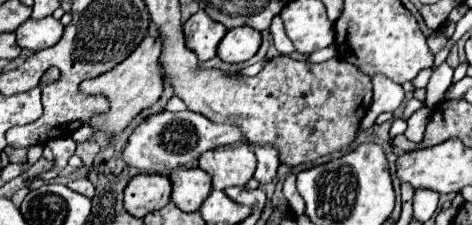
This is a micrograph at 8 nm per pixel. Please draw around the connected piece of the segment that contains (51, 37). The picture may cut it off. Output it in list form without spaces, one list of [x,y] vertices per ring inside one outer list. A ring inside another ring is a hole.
[[[46,17],[46,21],[28,19],[22,23],[22,29],[16,29],[16,41],[22,49],[42,51],[54,47],[64,33],[64,25],[54,17]]]

